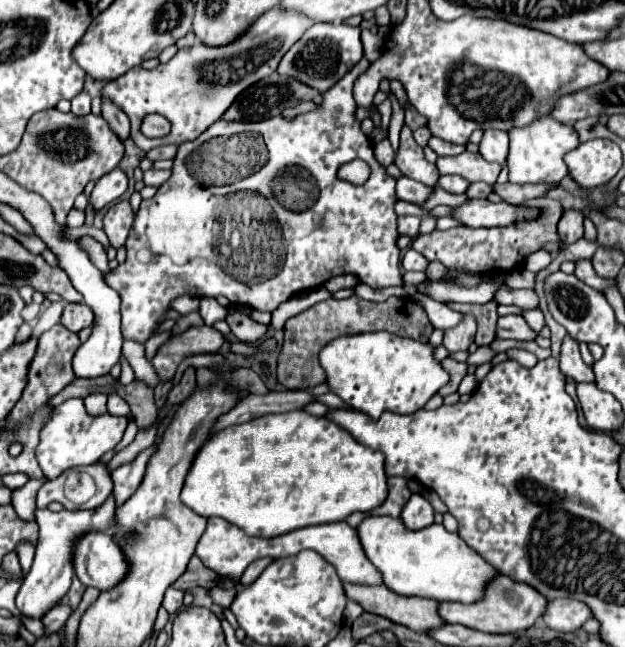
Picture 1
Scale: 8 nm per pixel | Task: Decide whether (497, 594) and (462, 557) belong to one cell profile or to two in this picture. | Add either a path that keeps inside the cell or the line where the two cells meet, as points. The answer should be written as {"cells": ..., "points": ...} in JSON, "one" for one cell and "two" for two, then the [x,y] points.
{"cells":"two","points":[[440,602],[465,604],[480,602],[485,597],[488,585],[499,574]]}

